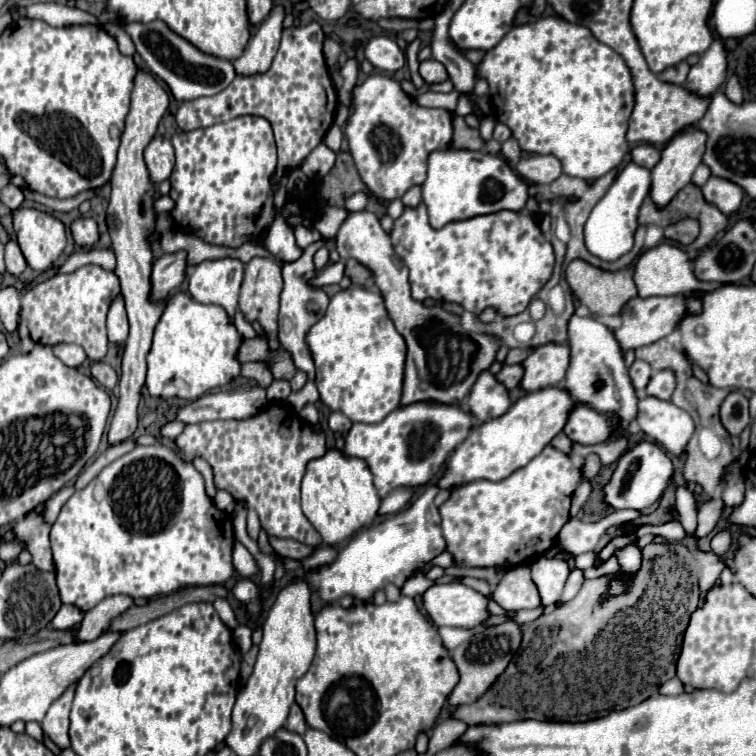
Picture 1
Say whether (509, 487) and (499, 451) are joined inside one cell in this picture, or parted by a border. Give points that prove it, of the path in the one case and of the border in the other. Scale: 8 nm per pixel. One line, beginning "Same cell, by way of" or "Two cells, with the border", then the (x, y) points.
Two cells, with the border (454, 491), (478, 480), (491, 480), (492, 482), (504, 480), (504, 478), (508, 478), (518, 468), (526, 466), (532, 458), (538, 456), (550, 444)

